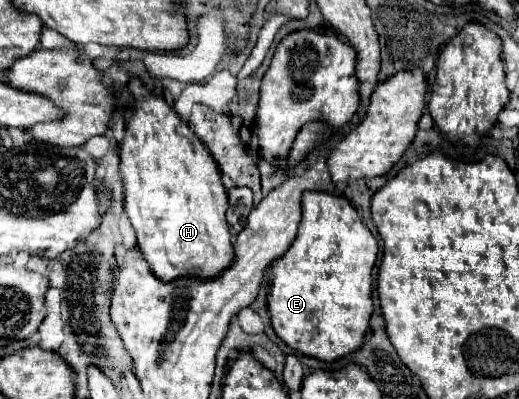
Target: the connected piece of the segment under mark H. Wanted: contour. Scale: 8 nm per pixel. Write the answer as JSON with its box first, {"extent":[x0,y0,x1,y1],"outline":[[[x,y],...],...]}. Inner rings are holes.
{"extent":[120,80,234,282],"outline":[[[132,80],[130,90],[136,98],[136,108],[126,124],[120,152],[120,170],[126,190],[124,208],[136,230],[142,256],[146,258],[154,276],[158,276],[162,282],[172,282],[184,276],[212,280],[228,270],[234,262],[232,234],[224,216],[228,208],[228,196],[220,180],[220,170],[214,158],[208,154],[206,146],[202,146],[192,128],[178,118],[176,110],[172,110],[164,98],[150,94],[140,80]]]}

